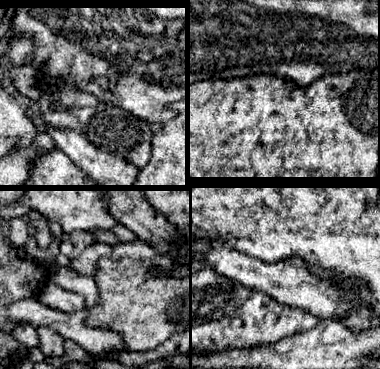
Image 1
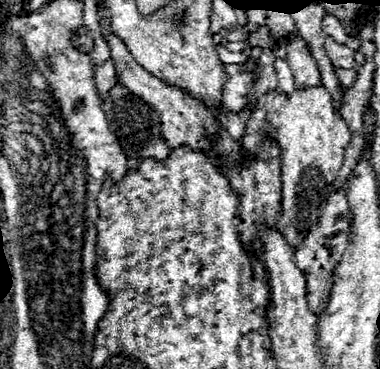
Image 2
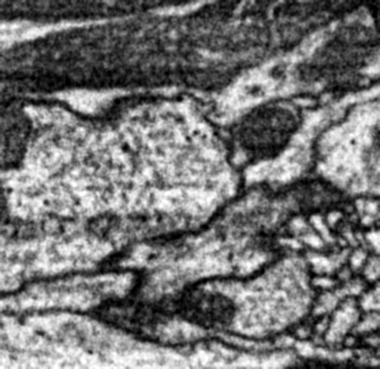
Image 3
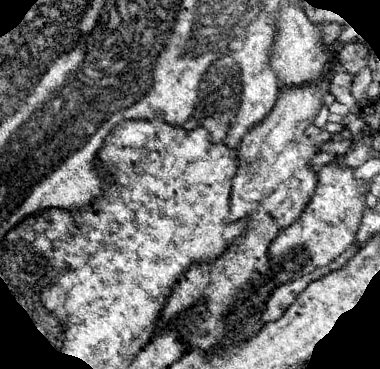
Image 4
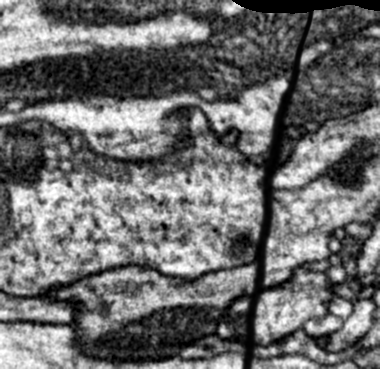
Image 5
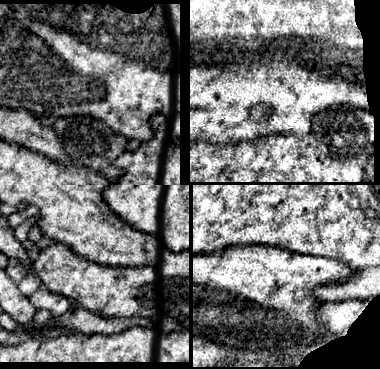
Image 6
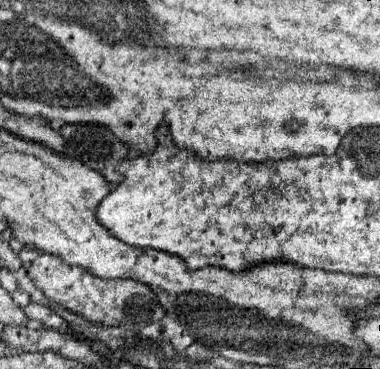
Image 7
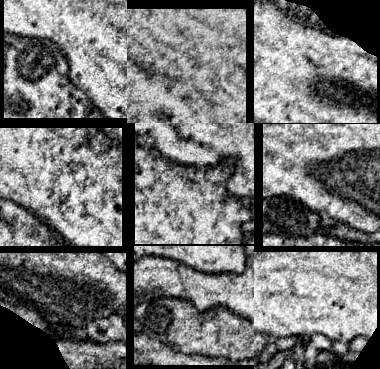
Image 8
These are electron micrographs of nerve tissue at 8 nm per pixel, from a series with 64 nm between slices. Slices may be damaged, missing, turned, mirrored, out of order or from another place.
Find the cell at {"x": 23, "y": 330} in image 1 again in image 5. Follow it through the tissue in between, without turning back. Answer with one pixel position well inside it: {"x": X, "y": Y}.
{"x": 379, "y": 332}

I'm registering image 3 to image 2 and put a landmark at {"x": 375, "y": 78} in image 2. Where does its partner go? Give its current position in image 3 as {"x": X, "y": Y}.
{"x": 315, "y": 367}

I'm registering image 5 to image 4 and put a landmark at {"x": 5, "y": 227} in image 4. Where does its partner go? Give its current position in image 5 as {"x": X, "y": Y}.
{"x": 32, "y": 110}

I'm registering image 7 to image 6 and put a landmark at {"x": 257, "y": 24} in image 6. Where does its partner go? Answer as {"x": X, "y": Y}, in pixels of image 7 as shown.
{"x": 288, "y": 37}

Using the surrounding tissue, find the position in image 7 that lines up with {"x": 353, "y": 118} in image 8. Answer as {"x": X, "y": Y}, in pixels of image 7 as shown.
{"x": 73, "y": 23}

